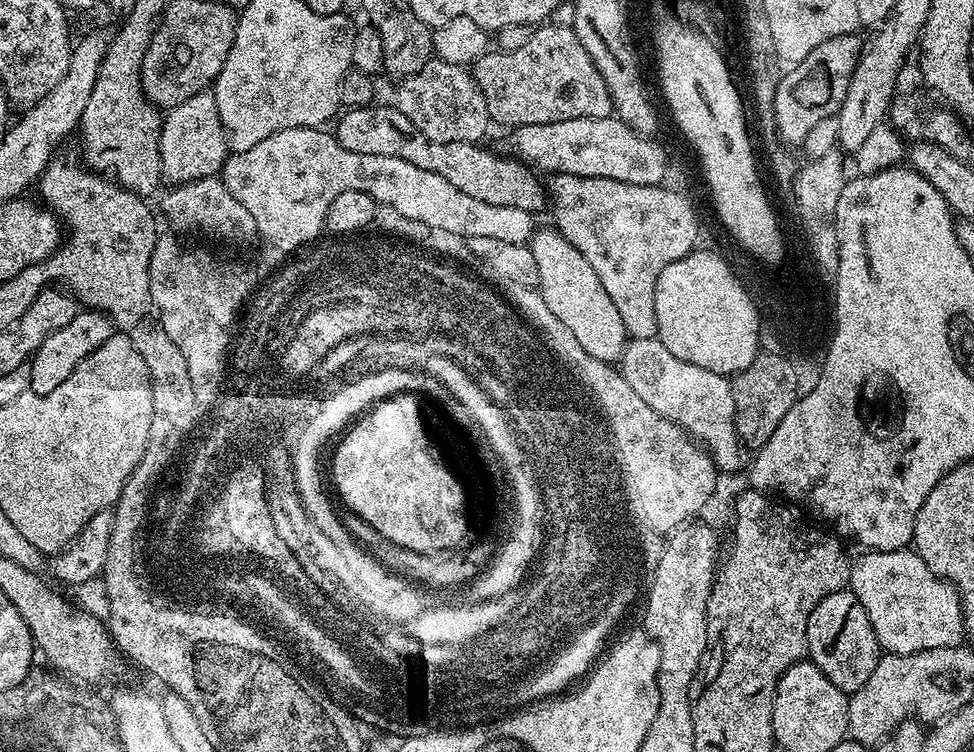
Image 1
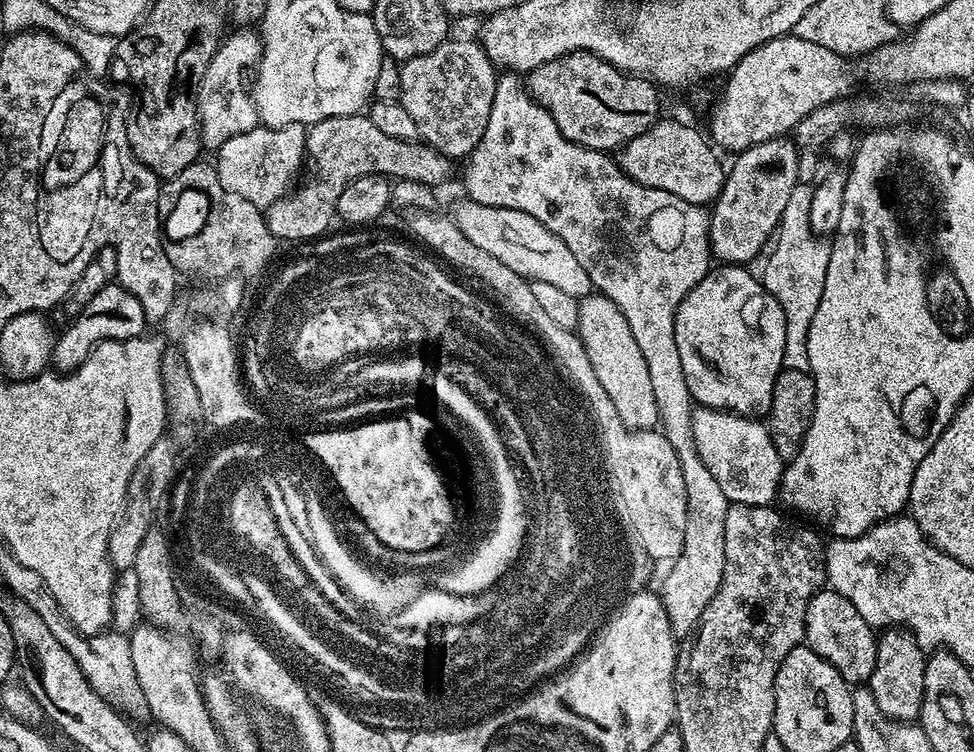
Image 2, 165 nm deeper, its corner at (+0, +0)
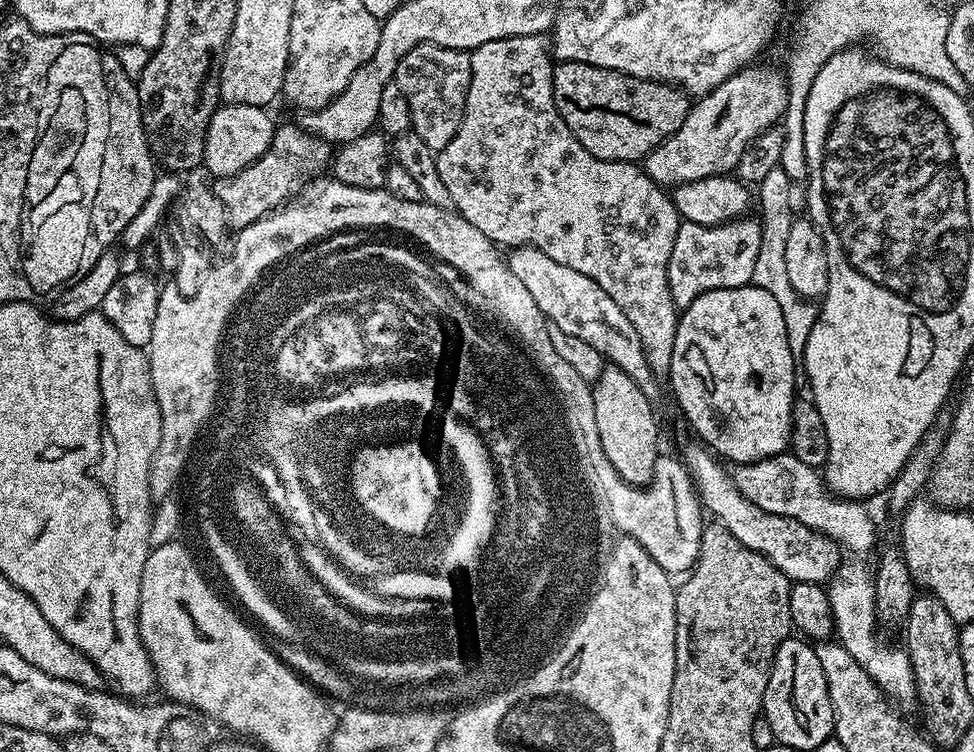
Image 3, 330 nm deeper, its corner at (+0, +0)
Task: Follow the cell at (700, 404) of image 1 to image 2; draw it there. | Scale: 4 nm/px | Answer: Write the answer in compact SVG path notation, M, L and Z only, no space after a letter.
M696 406L692 409L692 429L694 446L702 462L706 462L729 502L767 508L772 499L777 499L786 462L774 446L767 423L734 412Z

